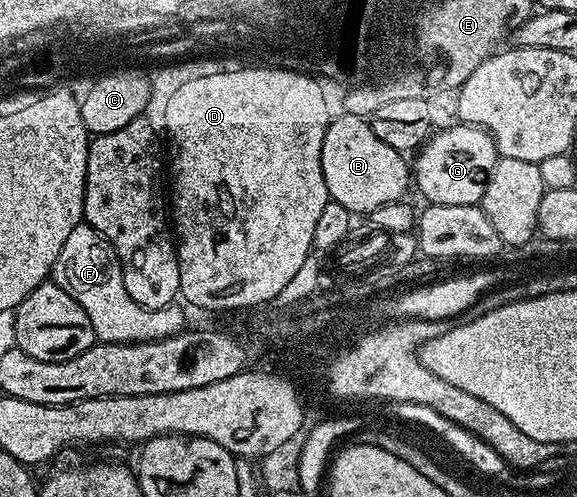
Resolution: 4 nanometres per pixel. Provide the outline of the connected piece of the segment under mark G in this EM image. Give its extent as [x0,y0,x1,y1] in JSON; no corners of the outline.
[415,122,499,206]

